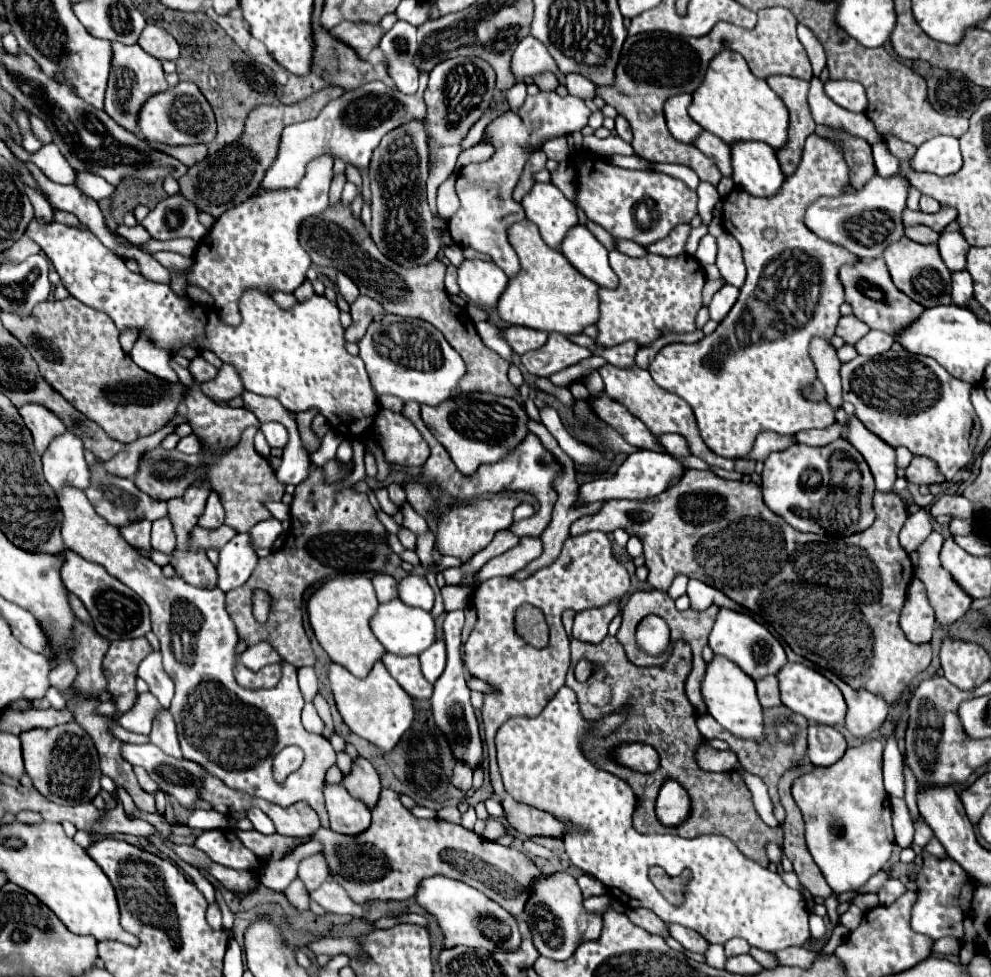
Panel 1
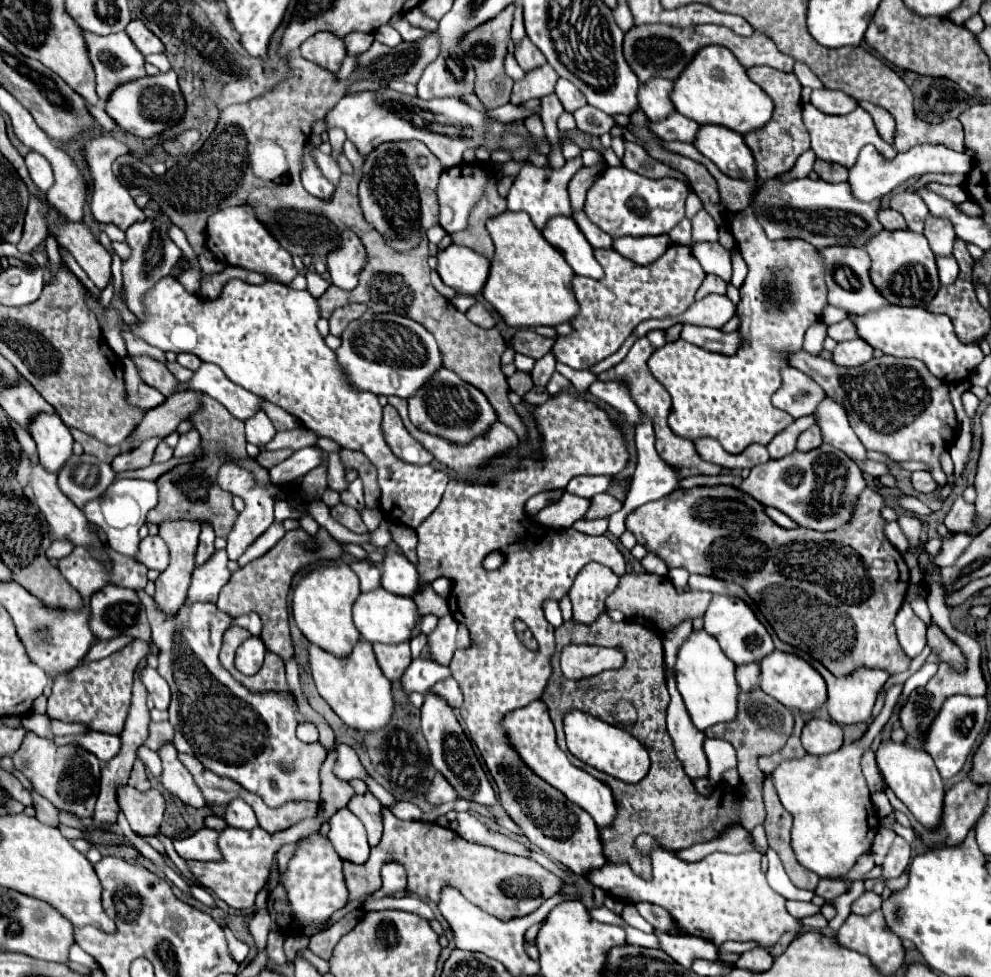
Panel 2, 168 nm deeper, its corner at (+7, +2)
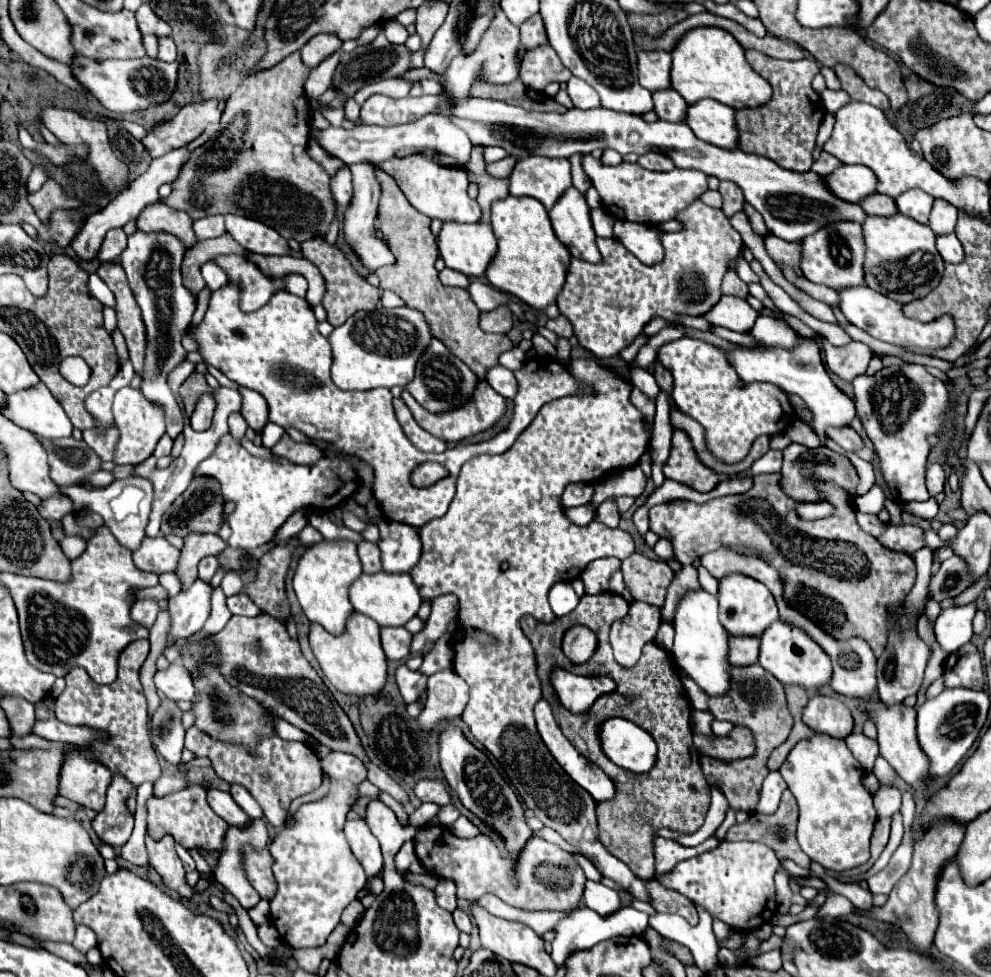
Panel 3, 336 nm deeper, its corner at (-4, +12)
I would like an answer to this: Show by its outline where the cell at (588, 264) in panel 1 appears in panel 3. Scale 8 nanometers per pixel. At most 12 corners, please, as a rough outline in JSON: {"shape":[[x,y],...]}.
{"shape":[[571,187],[549,211],[571,255],[599,263],[585,197]]}

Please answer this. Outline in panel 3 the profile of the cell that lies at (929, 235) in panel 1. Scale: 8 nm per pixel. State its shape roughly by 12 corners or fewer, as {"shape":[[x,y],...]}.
{"shape":[[873,193],[861,201],[867,215],[897,215],[893,197]]}

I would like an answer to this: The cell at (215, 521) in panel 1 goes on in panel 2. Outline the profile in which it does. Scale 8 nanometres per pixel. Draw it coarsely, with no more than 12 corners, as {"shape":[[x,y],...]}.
{"shape":[[204,525],[196,551],[196,565],[214,555],[214,531]]}

